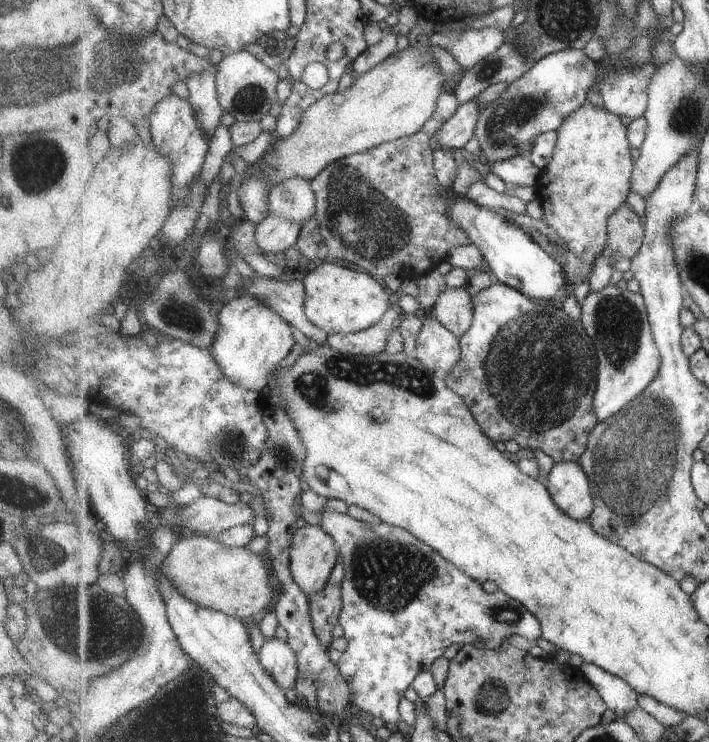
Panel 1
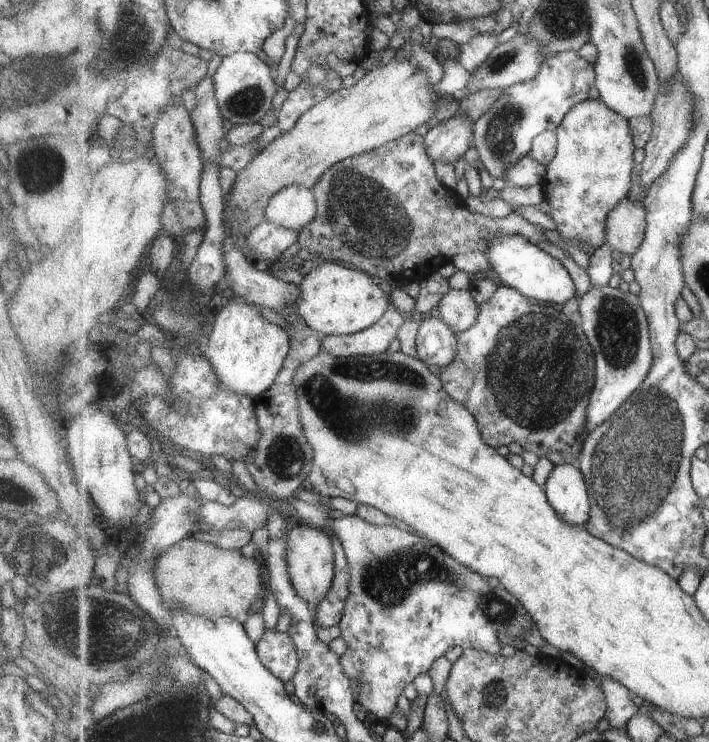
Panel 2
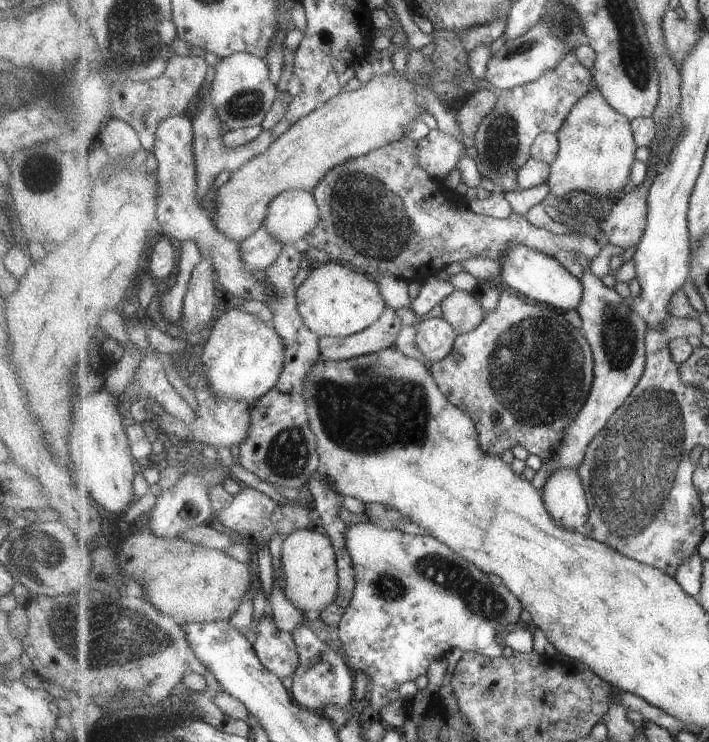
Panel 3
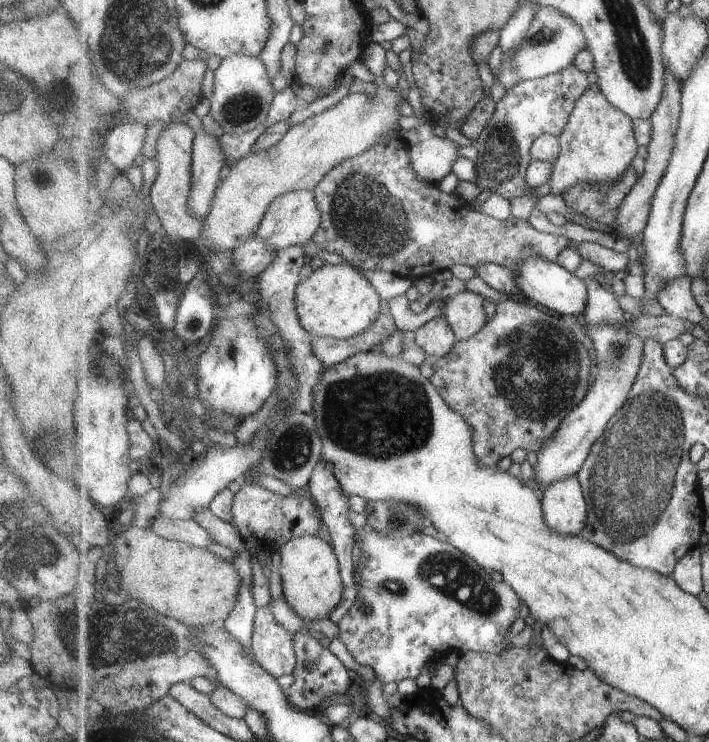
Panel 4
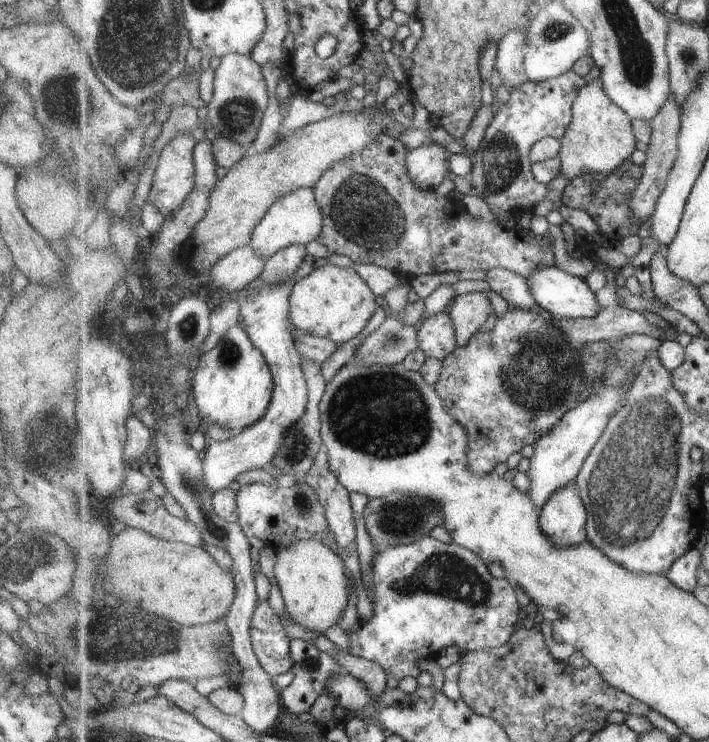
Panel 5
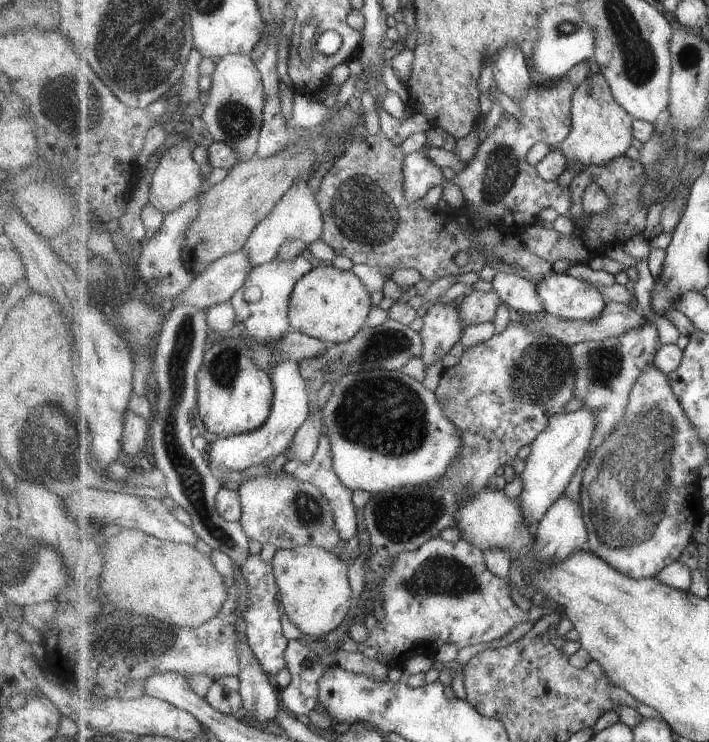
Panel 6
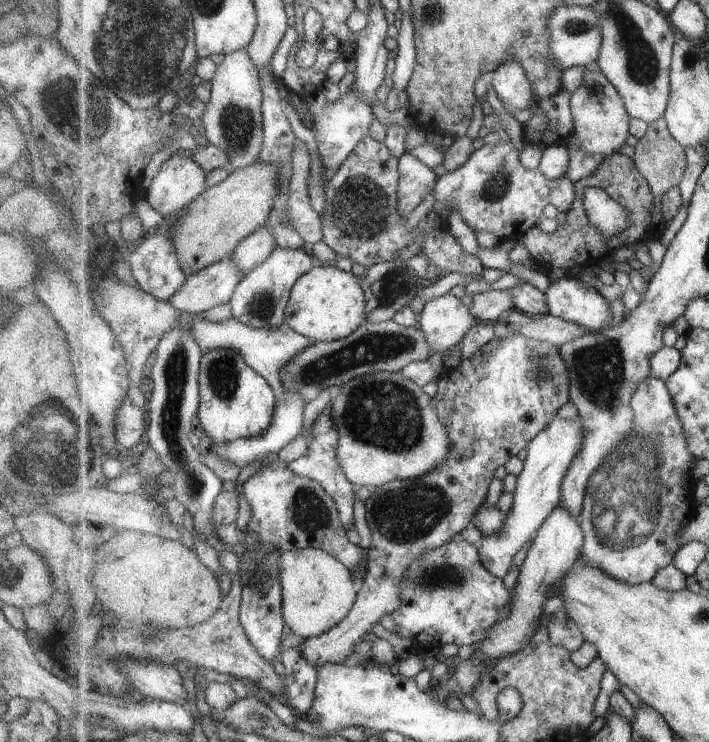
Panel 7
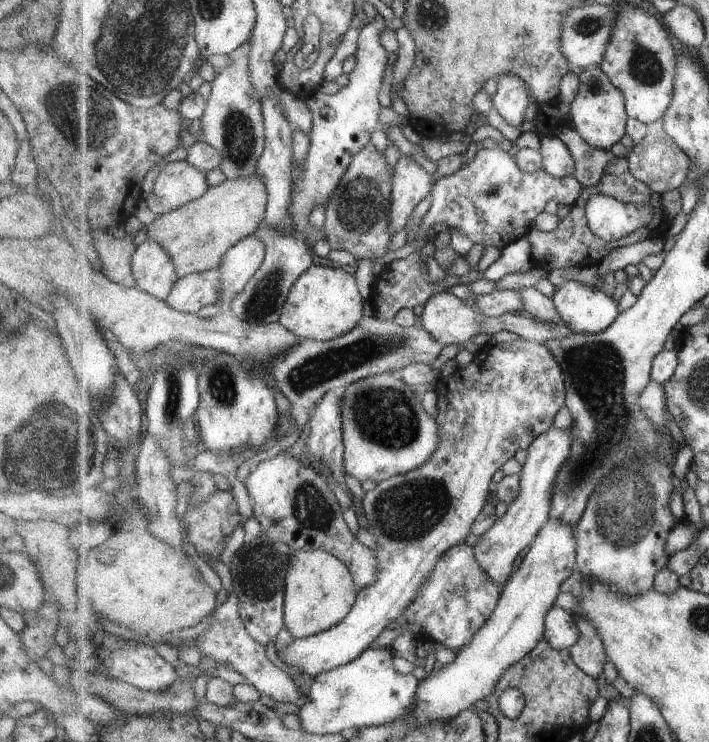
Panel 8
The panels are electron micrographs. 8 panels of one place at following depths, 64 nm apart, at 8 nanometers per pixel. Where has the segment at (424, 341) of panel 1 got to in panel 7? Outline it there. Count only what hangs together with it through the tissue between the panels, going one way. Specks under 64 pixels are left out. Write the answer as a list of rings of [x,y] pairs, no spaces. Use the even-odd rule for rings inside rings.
[[[453,294],[427,302],[419,321],[426,342],[432,352],[439,355],[460,344],[469,328],[479,323]]]

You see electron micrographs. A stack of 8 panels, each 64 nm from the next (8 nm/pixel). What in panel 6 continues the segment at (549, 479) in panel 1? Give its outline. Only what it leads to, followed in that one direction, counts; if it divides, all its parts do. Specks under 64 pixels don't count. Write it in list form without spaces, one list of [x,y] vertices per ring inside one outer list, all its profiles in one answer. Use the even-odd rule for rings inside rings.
[[[564,493],[537,526],[536,551],[542,563],[552,563],[583,549],[588,539],[582,505]]]

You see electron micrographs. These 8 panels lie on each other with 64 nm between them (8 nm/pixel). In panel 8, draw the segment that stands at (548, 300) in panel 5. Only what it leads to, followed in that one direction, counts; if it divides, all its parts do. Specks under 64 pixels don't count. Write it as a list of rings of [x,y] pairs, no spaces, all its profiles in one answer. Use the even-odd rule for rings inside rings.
[[[573,278],[564,282],[560,288],[554,288],[551,296],[562,322],[574,332],[595,335],[607,330],[623,313],[619,304],[599,288],[574,281]]]

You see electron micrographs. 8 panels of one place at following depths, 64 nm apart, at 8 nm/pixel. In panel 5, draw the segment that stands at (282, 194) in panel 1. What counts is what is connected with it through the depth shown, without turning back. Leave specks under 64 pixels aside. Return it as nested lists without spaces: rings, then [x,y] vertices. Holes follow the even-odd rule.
[[[313,188],[300,189],[280,199],[270,209],[270,212],[267,212],[262,223],[254,231],[252,242],[249,245],[266,260],[269,260],[269,258],[273,257],[283,248],[295,244],[306,245],[309,242],[313,242],[313,240],[319,240],[323,222],[324,217],[317,205]]]

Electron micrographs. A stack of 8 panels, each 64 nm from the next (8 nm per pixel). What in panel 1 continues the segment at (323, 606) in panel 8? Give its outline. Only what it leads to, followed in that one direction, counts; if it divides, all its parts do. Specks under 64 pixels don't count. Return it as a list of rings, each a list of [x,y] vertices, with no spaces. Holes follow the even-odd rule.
[[[301,523],[290,548],[290,569],[305,594],[321,592],[339,562],[336,540],[320,526]]]

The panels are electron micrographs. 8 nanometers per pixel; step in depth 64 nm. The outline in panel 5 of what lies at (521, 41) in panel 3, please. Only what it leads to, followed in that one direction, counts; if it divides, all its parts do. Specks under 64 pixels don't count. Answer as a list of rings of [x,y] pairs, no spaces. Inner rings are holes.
[[[555,1],[537,9],[530,24],[530,38],[527,39],[528,48],[524,57],[524,68],[531,81],[546,80],[571,71],[583,56],[590,54],[592,44],[583,24],[561,3]]]

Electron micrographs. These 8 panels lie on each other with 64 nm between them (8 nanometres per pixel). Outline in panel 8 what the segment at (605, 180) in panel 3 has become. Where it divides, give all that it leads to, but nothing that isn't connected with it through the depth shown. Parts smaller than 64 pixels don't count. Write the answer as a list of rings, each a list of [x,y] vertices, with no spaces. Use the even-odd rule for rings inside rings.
[[[599,66],[595,70],[580,74],[581,88],[571,104],[571,122],[580,136],[591,146],[603,151],[610,151],[617,142],[623,140],[630,120],[626,110],[625,94],[614,87],[610,77]]]

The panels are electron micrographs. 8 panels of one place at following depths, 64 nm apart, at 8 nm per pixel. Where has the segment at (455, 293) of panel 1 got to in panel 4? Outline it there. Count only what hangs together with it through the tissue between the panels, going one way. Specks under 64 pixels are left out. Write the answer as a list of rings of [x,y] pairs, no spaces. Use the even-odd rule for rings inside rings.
[[[470,291],[459,292],[445,301],[444,318],[454,330],[454,342],[469,339],[488,322],[485,314],[487,299]]]

